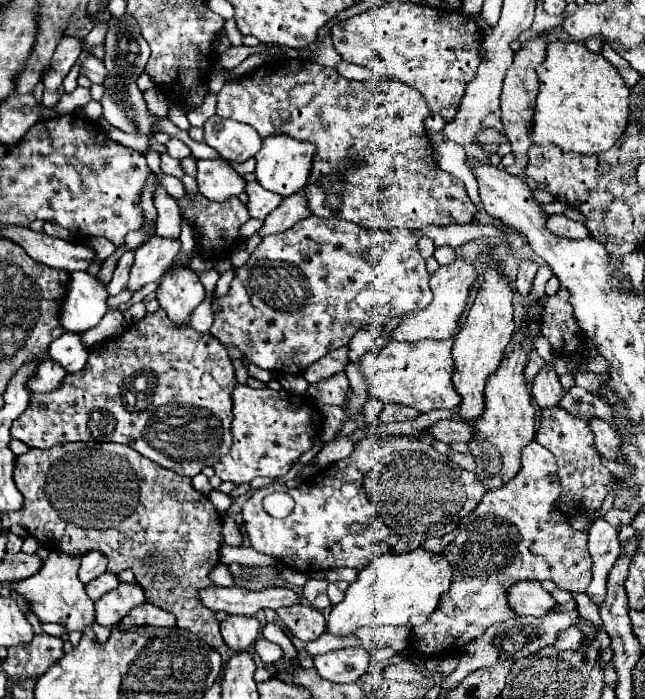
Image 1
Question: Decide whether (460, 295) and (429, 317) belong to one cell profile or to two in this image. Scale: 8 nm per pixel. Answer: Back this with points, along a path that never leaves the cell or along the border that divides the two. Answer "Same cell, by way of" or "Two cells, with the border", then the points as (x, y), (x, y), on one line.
Same cell, by way of (448, 297)

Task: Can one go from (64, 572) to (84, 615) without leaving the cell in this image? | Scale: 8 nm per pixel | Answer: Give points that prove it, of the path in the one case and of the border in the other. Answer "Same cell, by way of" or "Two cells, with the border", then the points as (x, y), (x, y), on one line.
Same cell, by way of (86, 614)

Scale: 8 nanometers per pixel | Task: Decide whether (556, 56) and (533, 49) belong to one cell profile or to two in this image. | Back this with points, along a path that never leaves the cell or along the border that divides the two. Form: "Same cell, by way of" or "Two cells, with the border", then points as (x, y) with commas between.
Two cells, with the border (529, 131), (533, 124), (534, 106), (539, 88), (539, 76), (536, 74), (536, 68), (541, 63), (545, 62), (547, 44)

